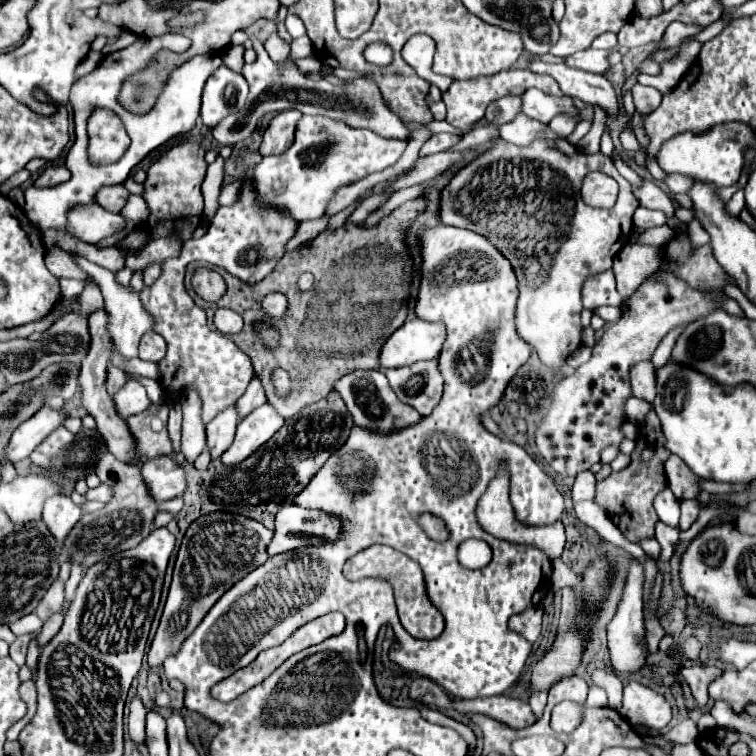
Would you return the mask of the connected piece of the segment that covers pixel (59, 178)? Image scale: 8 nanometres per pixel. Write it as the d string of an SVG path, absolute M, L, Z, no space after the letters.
M49 166L45 172L39 174L35 186L57 186L71 178L71 172L65 166Z

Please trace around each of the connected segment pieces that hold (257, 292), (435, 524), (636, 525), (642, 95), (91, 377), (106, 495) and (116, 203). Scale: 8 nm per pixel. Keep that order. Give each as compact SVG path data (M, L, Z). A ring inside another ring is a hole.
M415 198L415 200L409 200L405 202L403 206L399 206L395 212L391 212L387 218L383 218L377 226L369 228L369 230L363 230L359 226L341 226L337 232L321 232L315 240L311 240L307 246L299 246L297 250L293 252L287 252L279 264L273 268L271 274L267 274L265 280L261 280L257 286L249 286L249 284L243 284L241 280L233 278L229 272L225 272L223 268L213 268L215 272L219 272L227 284L227 292L225 296L219 300L219 302L203 302L203 298L199 298L195 294L195 290L191 288L191 274L195 268L199 266L207 266L211 268L209 264L201 264L201 262L193 262L187 266L187 274L185 274L185 288L187 292L193 296L193 300L207 312L207 322L209 322L209 328L215 330L213 326L213 314L217 308L231 308L235 312L241 314L241 318L245 320L245 326L239 334L233 334L229 336L253 362L253 368L255 368L255 374L259 376L265 392L267 392L267 402L283 416L283 418L291 418L293 414L297 414L301 408L317 402L317 400L323 400L331 390L333 390L333 384L337 378L341 378L343 374L351 372L351 370L357 370L357 368L379 368L379 352L381 352L381 346L383 342L387 342L387 338L405 322L407 318L407 306L401 306L407 298L409 298L409 284L411 284L411 272L413 272L413 266L411 266L411 258L409 258L409 252L407 248L403 246L403 230L401 230L401 222L407 226L413 218L417 218L419 212L425 210L425 200L423 198ZM307 270L315 276L315 288L311 292L305 292L305 294L299 294L297 290L297 278L299 274ZM271 292L279 292L287 298L289 302L289 310L285 312L283 318L277 318L275 320L275 328L281 332L281 344L277 350L263 350L259 348L259 342L255 338L255 332L251 328L253 320L257 318L269 318L263 310L261 310L261 302L265 298L265 294L271 294ZM279 366L279 368L285 368L287 372L291 372L293 376L293 392L287 400L281 400L277 396L273 396L273 386L269 382L269 374L271 370Z
M423 514L423 516L419 518L419 522L421 522L423 530L425 530L431 538L435 538L435 540L447 540L447 528L445 528L443 520L439 520L439 518L435 518L435 516L429 516L429 514Z
M649 410L643 424L639 426L639 434L635 438L635 450L631 452L631 464L625 470L611 472L609 478L597 482L595 504L599 504L611 520L615 522L619 520L617 528L621 530L621 534L635 544L655 536L655 524L659 518L653 508L653 498L667 486L663 462L669 456L671 452L663 444L663 430L659 418L653 410Z
M635 84L631 88L633 92L633 100L635 100L635 108L647 116L651 114L659 104L661 104L661 98L663 94L657 90L657 88L651 88L651 86L643 86L643 84Z
M97 310L89 316L89 332L91 332L91 348L81 364L81 374L79 374L79 386L81 386L81 404L87 410L89 416L93 416L93 420L97 422L97 430L105 440L107 450L121 462L129 462L135 456L135 440L125 424L125 420L115 412L113 400L109 394L115 394L125 382L127 382L127 374L121 368L115 368L109 364L109 356L113 350L111 338L107 334L107 312ZM105 372L107 372L107 380L105 380ZM109 392L109 394L107 394Z
M101 484L101 486L93 488L93 490L87 490L85 498L87 500L95 500L95 502L109 502L111 500L111 488L105 486L105 484Z
M123 184L111 186L111 188L101 188L95 196L99 206L103 206L109 212L117 212L117 214L123 210L127 198L129 198L129 190Z

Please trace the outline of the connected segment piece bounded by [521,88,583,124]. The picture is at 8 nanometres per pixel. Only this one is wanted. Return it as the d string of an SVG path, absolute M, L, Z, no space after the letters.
M531 88L521 96L521 100L523 100L523 114L543 124L549 124L557 114L563 114L563 112L567 112L567 116L575 116L577 122L583 120L579 108L567 96L551 96L551 94L539 92L537 88Z

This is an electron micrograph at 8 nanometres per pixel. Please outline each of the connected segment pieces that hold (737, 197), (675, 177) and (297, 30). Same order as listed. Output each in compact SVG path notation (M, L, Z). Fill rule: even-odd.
M739 189L739 192L733 194L732 198L727 202L727 210L737 216L743 208L745 208L744 189Z
M667 174L665 176L665 186L669 188L671 194L677 194L677 192L687 192L691 186L689 186L689 178L687 176L681 176L681 174Z
M287 14L287 18L285 18L285 28L287 28L287 32L289 32L293 38L299 38L301 34L305 34L305 26L303 26L301 18L295 16L295 14Z

